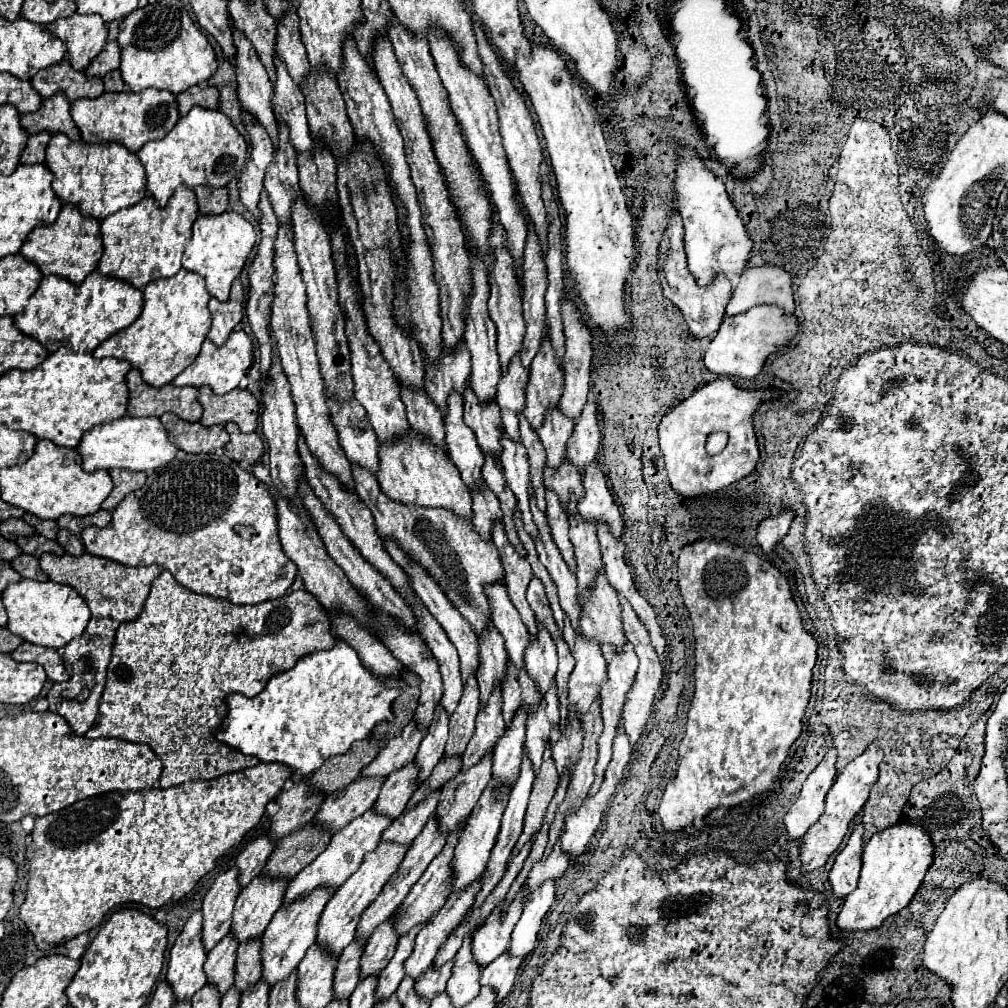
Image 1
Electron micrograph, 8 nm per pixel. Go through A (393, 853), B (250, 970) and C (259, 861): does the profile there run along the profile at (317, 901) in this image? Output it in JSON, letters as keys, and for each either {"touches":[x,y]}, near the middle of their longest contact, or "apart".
{"A":{"touches":[318,918]},"B":{"touches":[260,958]},"C":"apart"}

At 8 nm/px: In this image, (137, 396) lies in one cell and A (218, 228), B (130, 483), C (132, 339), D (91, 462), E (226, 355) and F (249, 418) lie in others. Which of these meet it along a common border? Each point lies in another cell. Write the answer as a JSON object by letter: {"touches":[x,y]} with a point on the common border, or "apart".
{"A":"apart","B":"apart","C":{"touches":[146,381]},"D":{"touches":[142,416]},"E":{"touches":[184,386]},"F":{"touches":[200,403]}}

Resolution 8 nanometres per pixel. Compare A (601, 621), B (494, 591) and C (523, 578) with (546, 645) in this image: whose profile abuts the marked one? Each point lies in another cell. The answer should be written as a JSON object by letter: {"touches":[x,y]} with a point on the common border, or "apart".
{"A":"apart","B":{"touches":[524,653]},"C":{"touches":[537,632]}}

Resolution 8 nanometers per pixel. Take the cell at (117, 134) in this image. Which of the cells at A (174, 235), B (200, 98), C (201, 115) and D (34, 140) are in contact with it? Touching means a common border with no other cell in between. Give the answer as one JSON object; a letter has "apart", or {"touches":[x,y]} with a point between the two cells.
{"A":"apart","B":{"touches":[177,105]},"C":{"touches":[162,138]},"D":"apart"}

